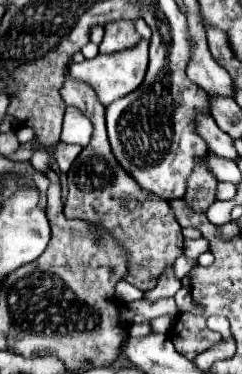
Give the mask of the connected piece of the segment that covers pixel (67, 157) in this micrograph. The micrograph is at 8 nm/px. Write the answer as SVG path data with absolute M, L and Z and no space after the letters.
M58 143L56 147L54 147L54 161L58 163L58 169L62 171L62 173L66 173L68 169L70 169L70 165L72 165L72 161L78 157L78 153L82 151L82 147L78 147L78 145L66 145L66 143Z

